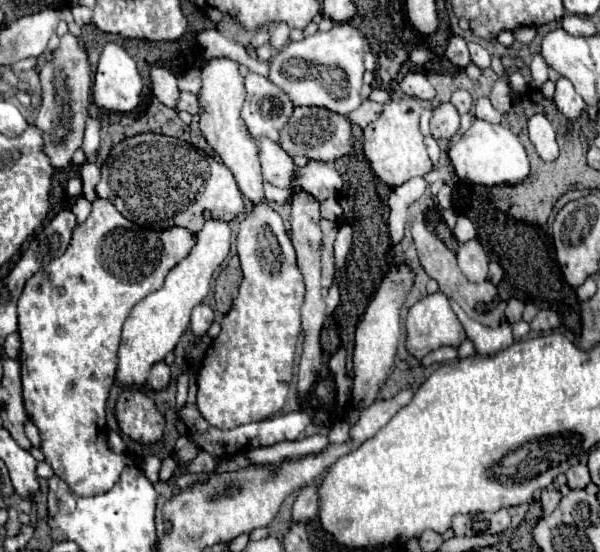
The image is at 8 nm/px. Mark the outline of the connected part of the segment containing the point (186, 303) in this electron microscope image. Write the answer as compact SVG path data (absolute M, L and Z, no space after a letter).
M208 220L204 228L196 234L196 246L190 256L184 258L172 272L166 276L166 282L160 290L148 294L138 302L122 328L122 340L116 360L116 382L122 386L142 386L150 374L150 368L164 360L168 352L174 350L180 336L190 324L190 314L196 304L200 304L208 290L214 270L230 252L230 228L228 222Z

